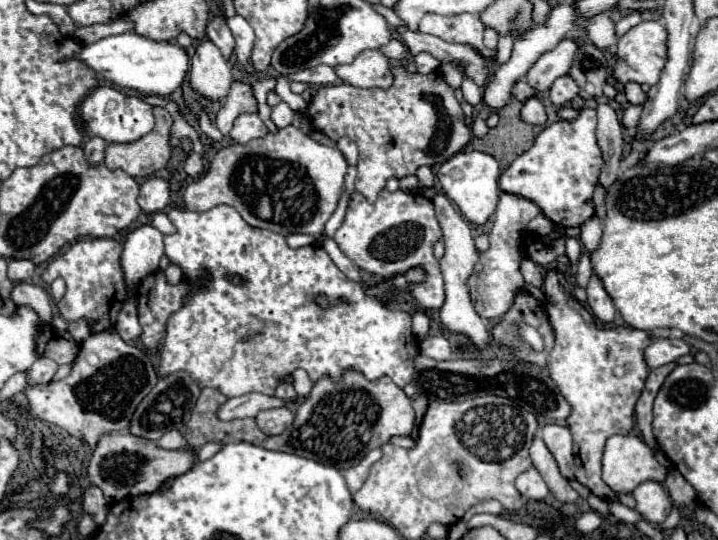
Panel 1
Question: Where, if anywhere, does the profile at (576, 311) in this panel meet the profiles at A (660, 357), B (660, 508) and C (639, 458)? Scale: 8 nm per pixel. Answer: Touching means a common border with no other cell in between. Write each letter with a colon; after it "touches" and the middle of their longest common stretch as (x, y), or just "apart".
A: touches (644, 355)
B: touches (634, 500)
C: touches (601, 464)

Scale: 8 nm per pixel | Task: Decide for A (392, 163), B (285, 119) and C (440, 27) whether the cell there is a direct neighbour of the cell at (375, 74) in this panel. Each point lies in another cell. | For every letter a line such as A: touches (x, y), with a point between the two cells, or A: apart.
A: touches (374, 86)
B: apart
C: apart

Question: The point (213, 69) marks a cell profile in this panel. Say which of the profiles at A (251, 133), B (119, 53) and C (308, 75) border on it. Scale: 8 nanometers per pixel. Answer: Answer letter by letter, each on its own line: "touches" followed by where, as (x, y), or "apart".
A: apart
B: touches (189, 67)
C: apart

